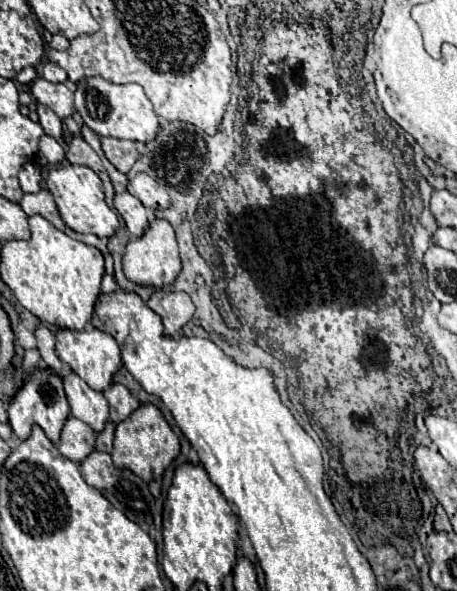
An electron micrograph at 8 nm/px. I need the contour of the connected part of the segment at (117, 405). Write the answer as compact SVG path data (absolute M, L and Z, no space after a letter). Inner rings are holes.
M112 383L108 389L104 389L104 397L110 403L110 419L114 423L120 423L132 415L140 407L140 401L120 383Z

